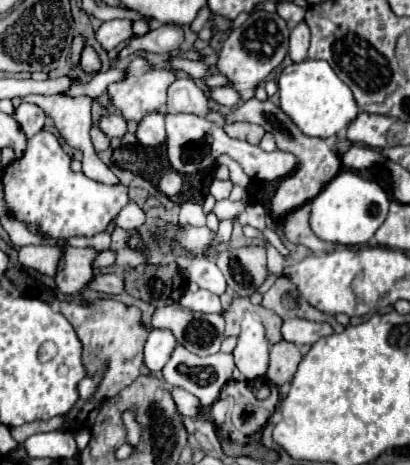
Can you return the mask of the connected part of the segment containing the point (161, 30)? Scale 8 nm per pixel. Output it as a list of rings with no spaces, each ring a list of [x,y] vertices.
[[[164,24],[164,26],[156,26],[154,30],[150,30],[144,36],[132,38],[130,46],[126,46],[122,52],[118,52],[118,58],[124,58],[132,52],[144,50],[144,52],[172,52],[176,50],[180,44],[184,42],[184,30],[176,24]]]

